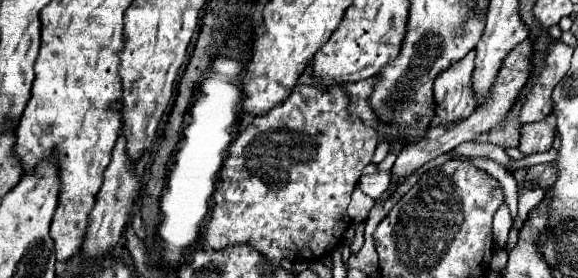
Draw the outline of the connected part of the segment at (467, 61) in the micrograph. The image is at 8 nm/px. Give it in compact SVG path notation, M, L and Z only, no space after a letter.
M470 51L462 61L454 63L450 69L442 71L442 75L436 79L434 101L440 125L462 121L470 117L472 111L476 109L476 101L470 87L472 69L474 69L474 51Z

